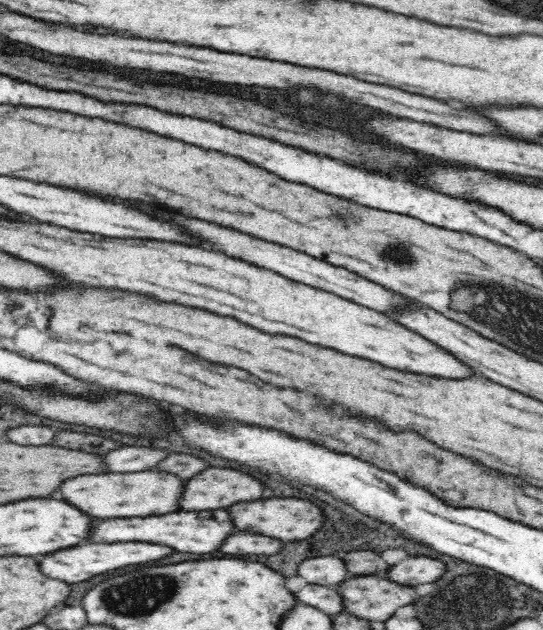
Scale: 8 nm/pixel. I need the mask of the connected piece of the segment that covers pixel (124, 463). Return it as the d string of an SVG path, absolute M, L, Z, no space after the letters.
M120 447L104 455L104 465L112 473L136 473L152 469L168 453L148 447Z

